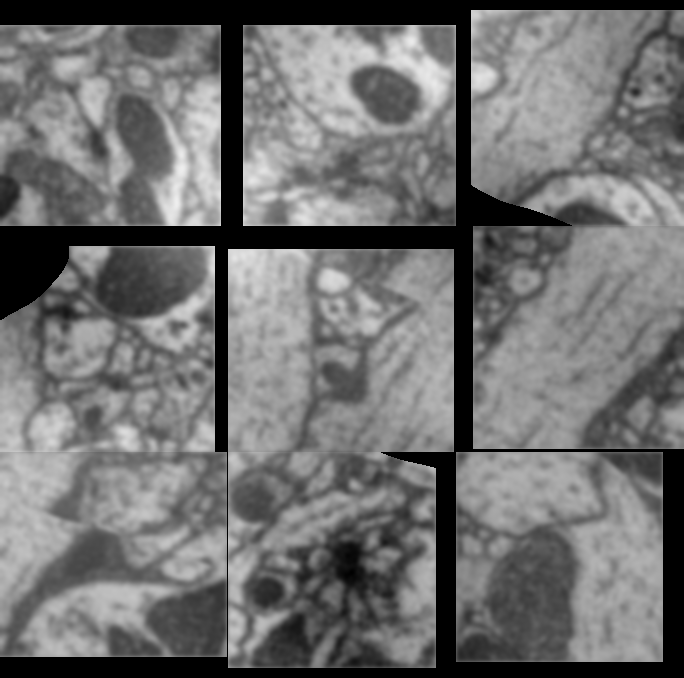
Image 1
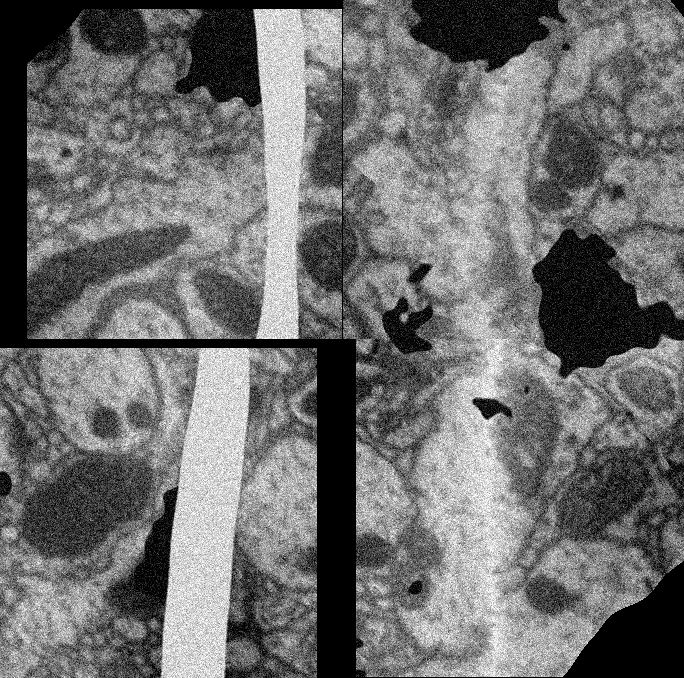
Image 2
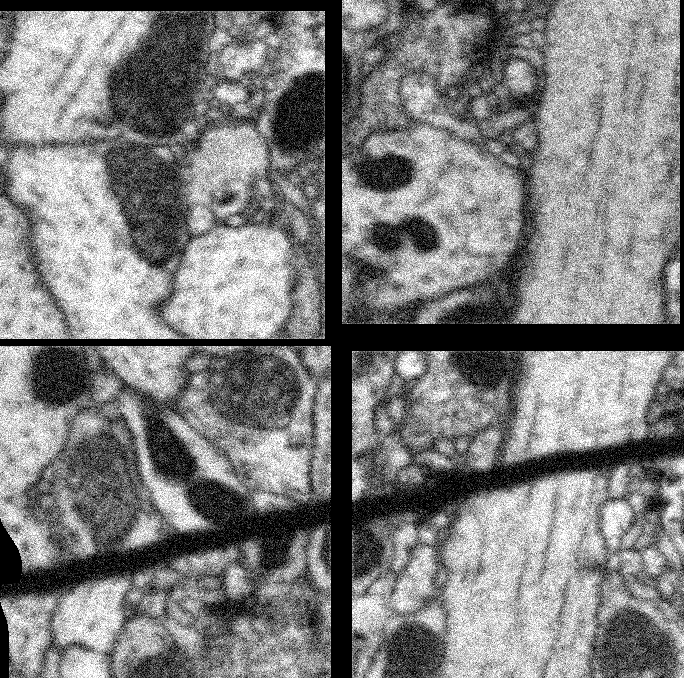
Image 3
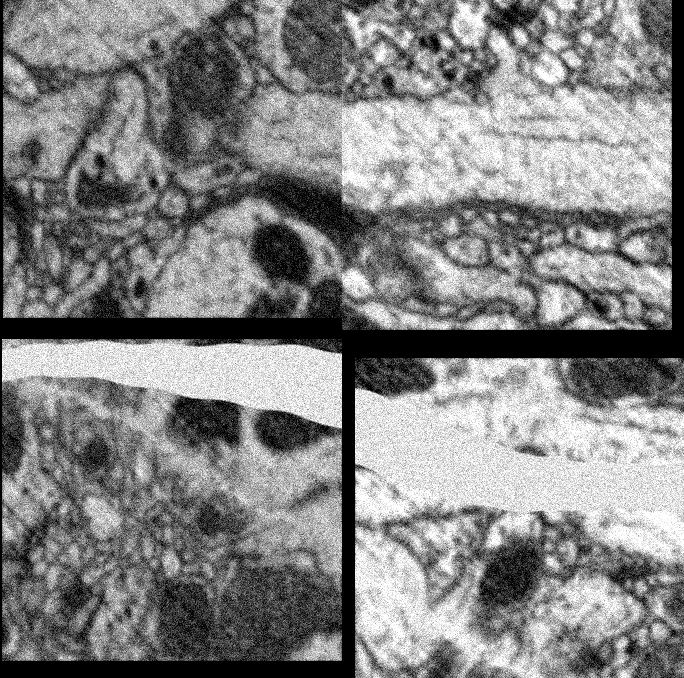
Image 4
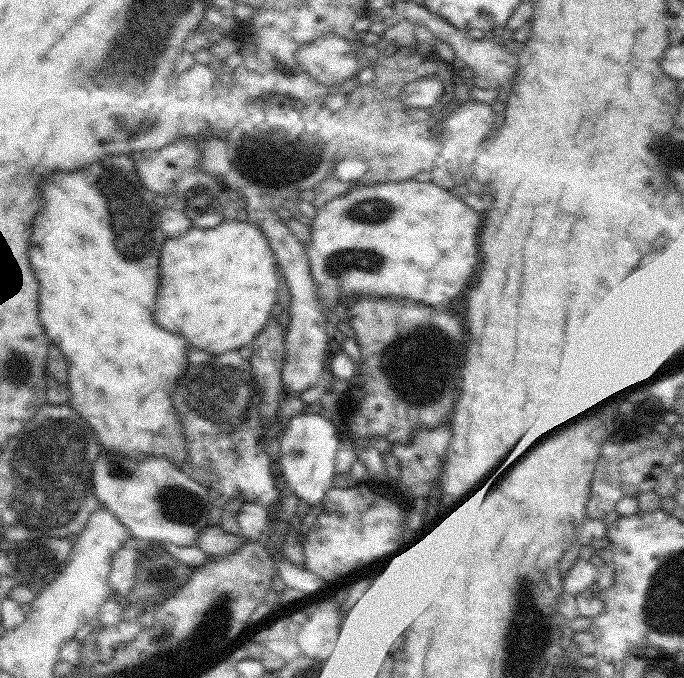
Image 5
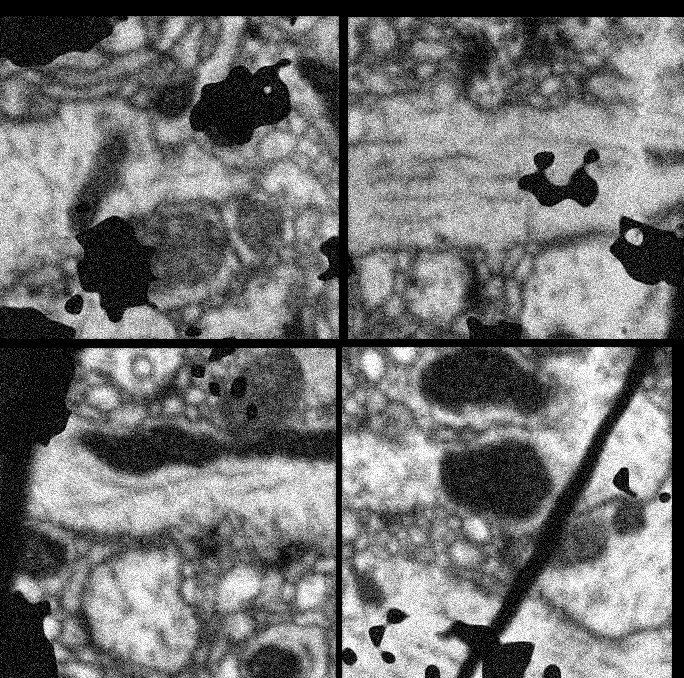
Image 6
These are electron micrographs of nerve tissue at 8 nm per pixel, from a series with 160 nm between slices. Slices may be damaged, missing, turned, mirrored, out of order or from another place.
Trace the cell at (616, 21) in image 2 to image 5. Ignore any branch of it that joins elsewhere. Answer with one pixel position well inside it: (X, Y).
(319, 639)

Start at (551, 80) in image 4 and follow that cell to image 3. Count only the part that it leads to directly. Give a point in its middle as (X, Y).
(617, 516)

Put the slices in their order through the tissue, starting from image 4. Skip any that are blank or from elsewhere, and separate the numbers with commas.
4, 1, 3, 5, 6, 2

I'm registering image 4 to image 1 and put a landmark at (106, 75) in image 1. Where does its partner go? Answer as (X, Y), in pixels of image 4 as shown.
(556, 445)

